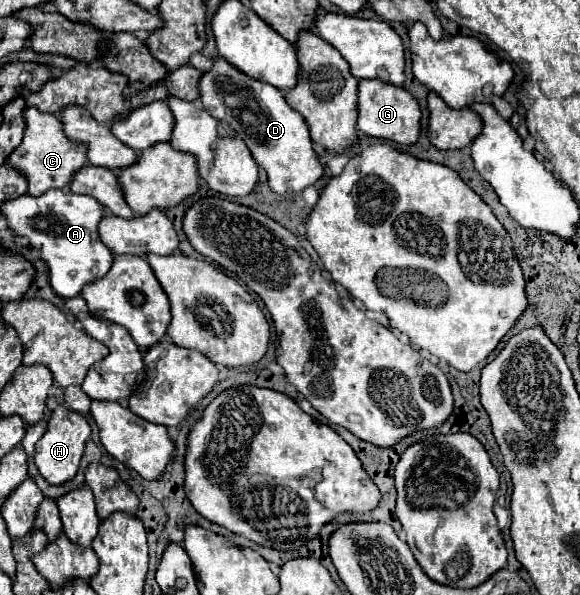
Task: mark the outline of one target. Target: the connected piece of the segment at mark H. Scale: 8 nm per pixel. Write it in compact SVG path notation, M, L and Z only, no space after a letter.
M61 406L53 410L45 436L35 444L35 464L49 484L61 486L69 482L71 478L75 478L89 434L91 434L91 426L87 424L83 416L75 414L73 410L61 408Z

